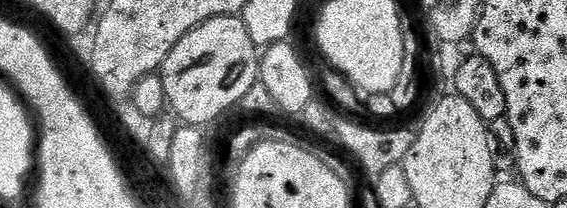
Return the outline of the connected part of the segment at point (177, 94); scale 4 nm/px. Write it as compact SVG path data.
M241 16L217 17L200 23L164 59L160 70L167 106L187 126L207 127L237 106L260 81L260 49L252 43Z

